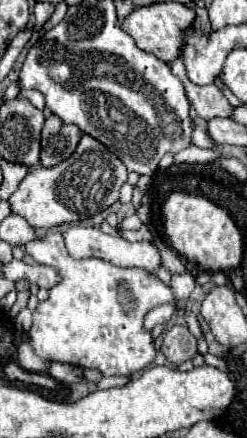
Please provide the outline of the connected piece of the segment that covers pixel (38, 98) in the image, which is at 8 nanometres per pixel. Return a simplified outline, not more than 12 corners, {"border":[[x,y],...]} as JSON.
{"border":[[22,89],[18,97],[45,109],[45,97],[35,89]]}

